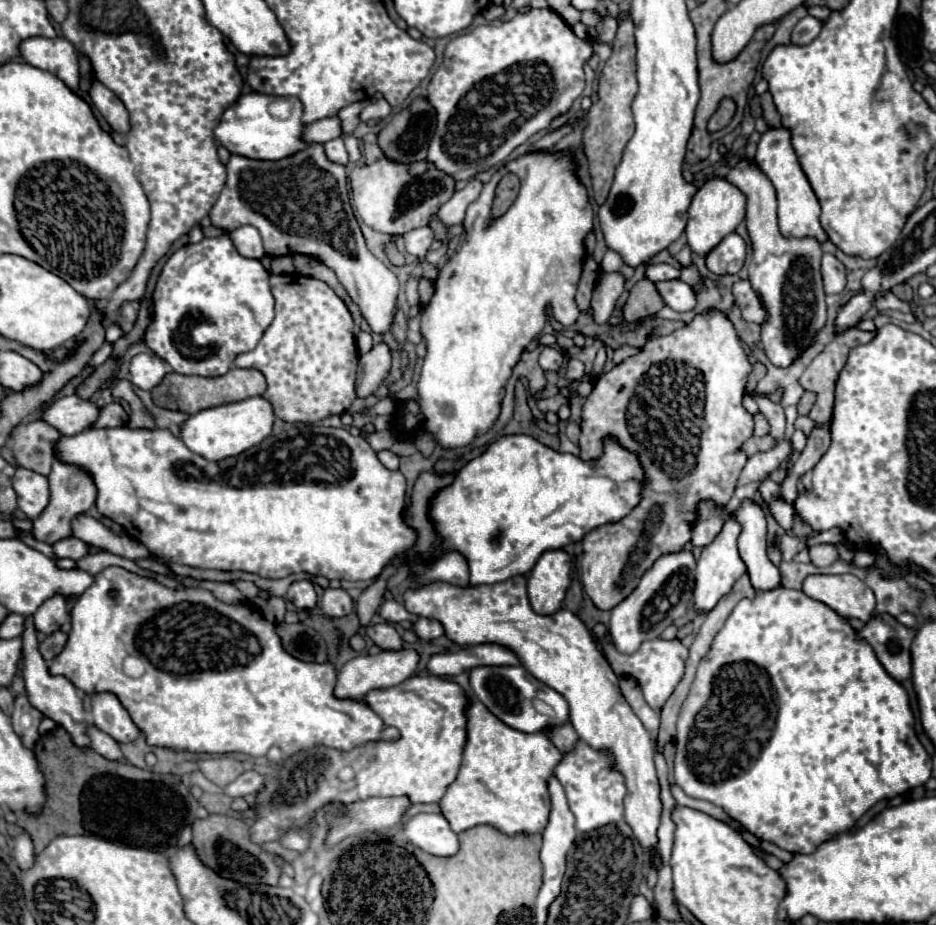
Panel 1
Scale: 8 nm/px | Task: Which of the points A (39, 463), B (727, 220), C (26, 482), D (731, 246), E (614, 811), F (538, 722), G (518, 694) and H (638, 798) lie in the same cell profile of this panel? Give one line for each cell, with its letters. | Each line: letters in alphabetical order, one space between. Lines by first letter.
A
B
C
D
E
F G
H

